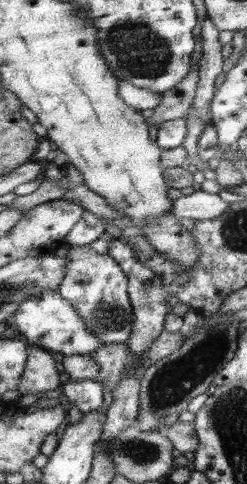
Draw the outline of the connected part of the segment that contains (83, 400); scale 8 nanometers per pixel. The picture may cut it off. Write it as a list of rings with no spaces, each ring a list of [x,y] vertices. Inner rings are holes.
[[[69,378],[60,388],[59,394],[82,412],[96,410],[103,404],[103,386],[95,380],[78,380]]]

